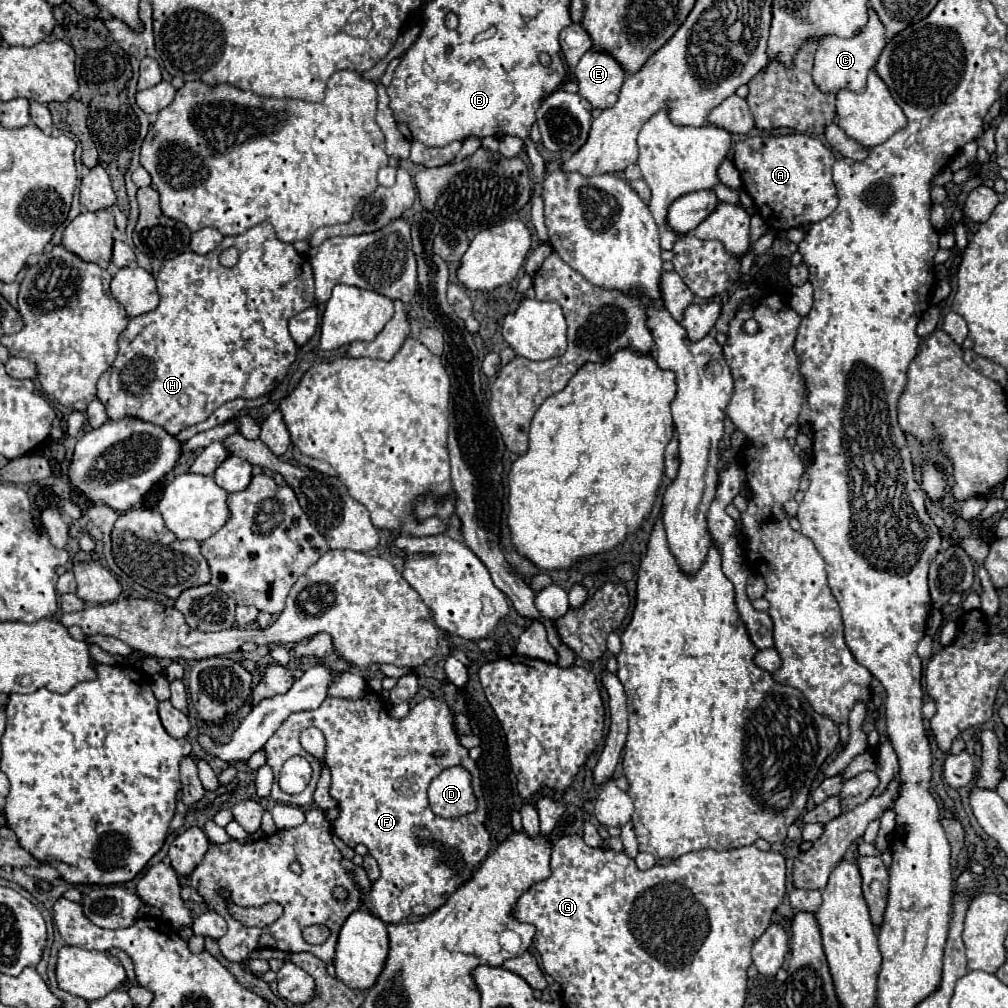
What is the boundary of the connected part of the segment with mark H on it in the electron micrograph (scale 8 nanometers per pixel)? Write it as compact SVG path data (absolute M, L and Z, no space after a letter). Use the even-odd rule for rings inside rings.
M260 222L260 224L252 226L248 232L238 234L238 236L226 236L222 240L222 244L216 246L216 250L212 250L208 254L184 252L184 254L180 254L180 256L164 262L162 268L160 268L160 272L158 272L158 276L156 276L156 284L158 284L158 294L160 294L158 308L152 310L152 312L148 312L148 314L130 318L128 328L120 334L120 340L118 340L118 346L120 346L118 358L112 364L112 368L106 370L100 376L100 380L98 380L98 394L96 396L104 402L104 406L108 410L108 416L112 420L118 420L118 418L124 418L124 416L136 416L136 418L140 418L144 422L152 422L152 424L162 426L168 434L178 434L180 430L206 420L218 406L222 406L228 400L234 400L234 398L260 398L260 396L272 394L274 388L278 384L282 384L282 380L286 378L290 366L296 360L296 352L298 352L296 342L292 340L292 336L288 332L288 320L294 314L298 314L298 312L302 312L306 308L318 308L318 302L314 298L314 270L312 270L310 262L306 260L306 256L298 254L292 244L280 242L276 238L276 232L274 232L274 228L272 228L270 222ZM230 246L234 246L234 248L240 250L240 258L238 258L236 266L224 268L218 262L218 256L222 254L222 250L226 250Z

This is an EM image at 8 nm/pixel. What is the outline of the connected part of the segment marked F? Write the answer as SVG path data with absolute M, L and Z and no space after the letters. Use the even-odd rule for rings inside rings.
M366 690L360 700L326 698L326 702L308 712L292 712L264 746L266 764L274 776L280 774L284 760L304 756L312 766L312 780L300 794L286 794L278 782L272 786L276 802L308 806L322 772L322 762L300 746L300 732L316 726L324 732L324 764L332 776L332 798L338 802L340 816L332 832L350 848L364 844L380 866L380 878L368 892L360 890L360 902L384 924L396 924L412 916L426 916L440 908L448 896L472 878L476 864L484 860L490 848L486 830L486 800L480 782L480 770L460 744L462 734L470 734L466 714L454 714L442 700L426 698L410 708L408 716L396 720L388 714L382 700ZM450 766L470 766L478 808L462 818L446 820L432 812L426 788L434 776Z

